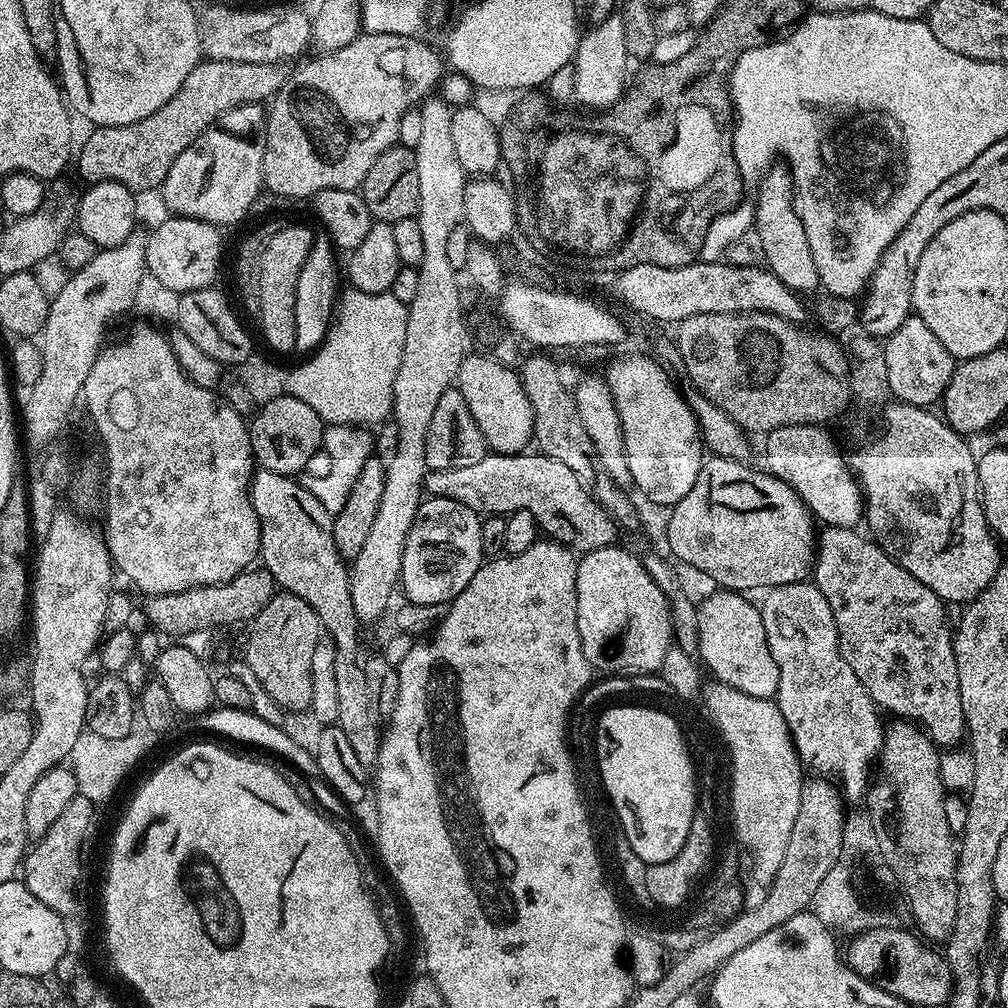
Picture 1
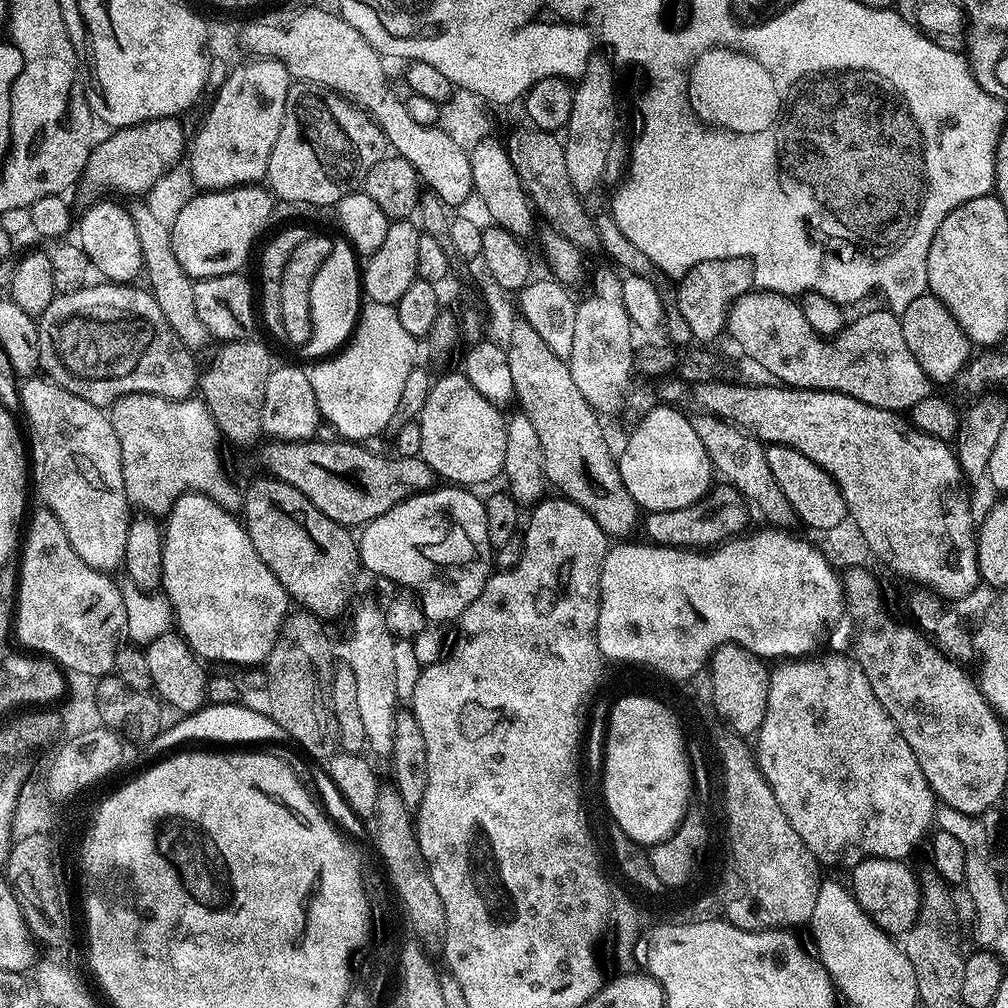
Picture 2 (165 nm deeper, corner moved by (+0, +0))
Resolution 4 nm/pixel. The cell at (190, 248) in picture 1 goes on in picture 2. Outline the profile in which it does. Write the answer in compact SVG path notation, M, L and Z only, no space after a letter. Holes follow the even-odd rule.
M260 186L204 190L193 194L171 225L174 256L179 266L196 280L240 272L252 252L252 243L272 216L272 204L273 197Z

